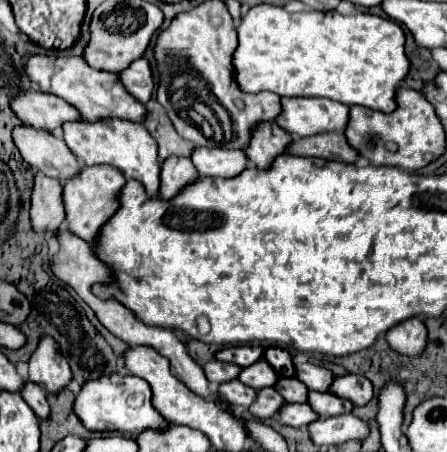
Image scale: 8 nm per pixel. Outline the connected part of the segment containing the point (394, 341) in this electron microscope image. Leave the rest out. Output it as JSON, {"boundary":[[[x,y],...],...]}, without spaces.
{"boundary":[[[410,318],[388,330],[386,340],[398,354],[420,356],[424,352],[424,344],[428,342],[428,332],[420,318]]]}

